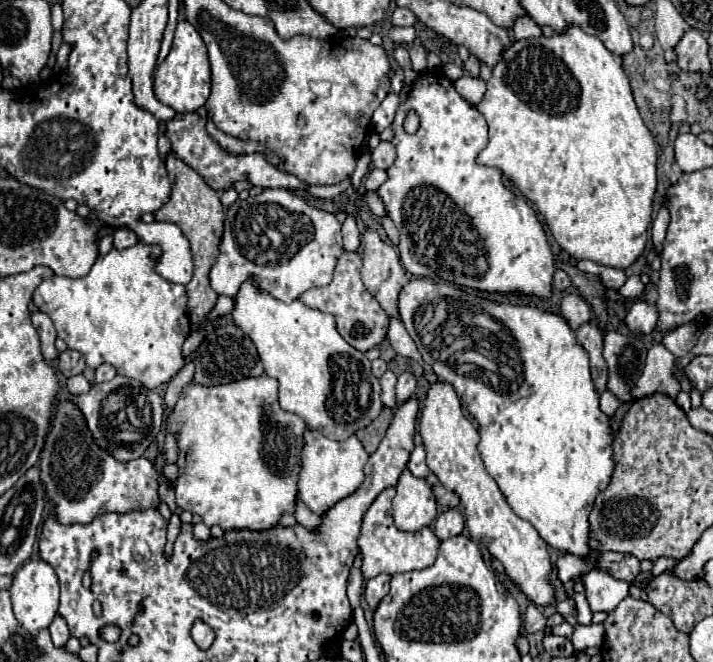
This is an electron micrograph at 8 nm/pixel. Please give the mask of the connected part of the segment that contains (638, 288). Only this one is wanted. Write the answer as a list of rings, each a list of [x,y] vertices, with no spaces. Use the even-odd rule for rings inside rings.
[[[631,275],[631,277],[627,279],[627,283],[619,289],[619,293],[621,293],[625,299],[635,299],[635,297],[641,297],[643,289],[645,289],[645,285],[641,283],[639,275]]]

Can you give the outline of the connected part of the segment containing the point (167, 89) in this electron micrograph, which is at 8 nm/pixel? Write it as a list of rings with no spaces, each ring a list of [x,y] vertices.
[[[179,21],[175,29],[175,39],[171,45],[169,55],[161,65],[157,67],[153,75],[153,91],[155,97],[175,109],[177,113],[189,113],[197,111],[205,105],[209,93],[211,93],[211,69],[209,69],[209,57],[207,47],[201,39],[201,35],[195,31],[195,27],[189,21]]]

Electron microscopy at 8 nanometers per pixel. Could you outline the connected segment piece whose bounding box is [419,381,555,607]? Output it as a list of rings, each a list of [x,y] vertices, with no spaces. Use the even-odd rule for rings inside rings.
[[[431,383],[419,417],[419,433],[427,451],[427,467],[439,477],[439,481],[447,489],[455,491],[461,499],[465,525],[471,533],[471,539],[483,545],[493,557],[503,563],[505,575],[531,603],[541,607],[555,603],[555,587],[549,583],[553,567],[549,561],[547,543],[539,537],[531,523],[519,519],[513,513],[495,479],[485,471],[483,459],[477,451],[479,433],[473,423],[463,415],[459,397],[449,383]]]

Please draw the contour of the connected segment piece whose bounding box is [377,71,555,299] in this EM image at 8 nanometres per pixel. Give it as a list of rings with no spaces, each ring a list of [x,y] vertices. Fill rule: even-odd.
[[[435,71],[419,75],[407,101],[399,105],[393,129],[397,159],[387,169],[389,179],[377,189],[377,193],[385,203],[387,215],[401,231],[401,241],[397,247],[403,267],[415,277],[443,279],[477,291],[535,295],[549,299],[555,261],[543,225],[539,223],[533,207],[503,185],[503,173],[497,167],[477,163],[477,155],[487,145],[485,117],[455,91],[447,77]],[[409,111],[415,111],[421,119],[421,129],[417,129],[413,135],[405,133],[403,129],[403,121]]]

